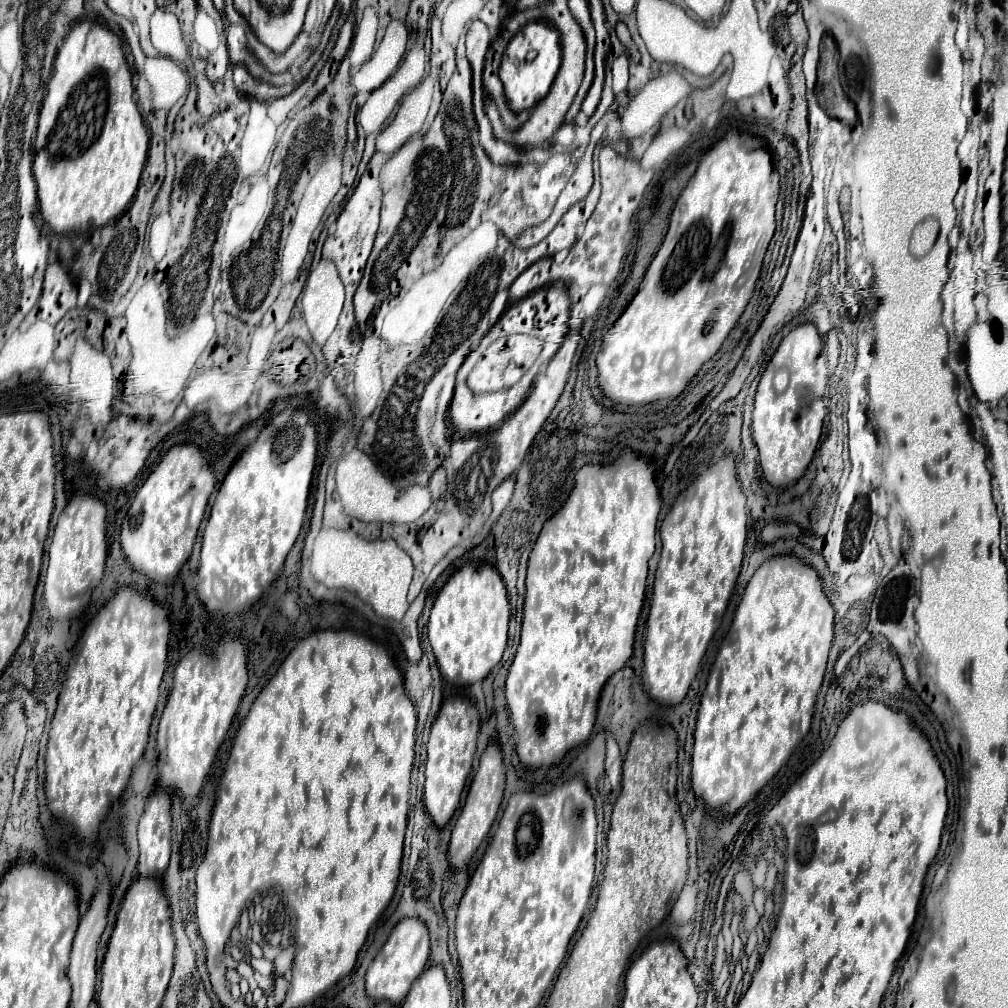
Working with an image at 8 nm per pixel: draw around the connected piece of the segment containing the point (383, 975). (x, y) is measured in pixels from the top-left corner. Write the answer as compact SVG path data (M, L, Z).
M402 919L390 933L384 947L378 951L376 959L372 961L366 973L366 993L372 1001L390 1001L392 1005L400 1005L404 995L408 995L412 983L420 977L426 967L430 955L430 941L428 941L428 927L416 919Z

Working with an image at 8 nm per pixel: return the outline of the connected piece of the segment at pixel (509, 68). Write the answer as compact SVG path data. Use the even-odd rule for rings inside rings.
M532 21L526 27L522 27L514 39L508 43L504 57L502 57L502 65L500 65L500 79L504 83L504 95L508 99L508 105L514 113L532 109L540 99L544 99L544 95L550 91L550 85L558 73L560 67L560 35L558 31L544 23L544 21ZM528 51L536 51L536 59L528 61L526 55Z

